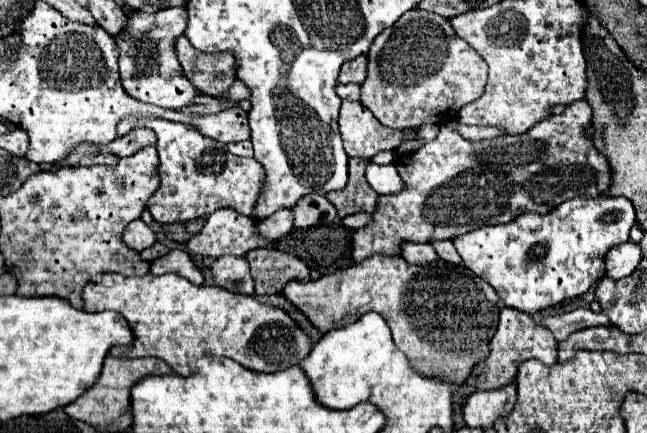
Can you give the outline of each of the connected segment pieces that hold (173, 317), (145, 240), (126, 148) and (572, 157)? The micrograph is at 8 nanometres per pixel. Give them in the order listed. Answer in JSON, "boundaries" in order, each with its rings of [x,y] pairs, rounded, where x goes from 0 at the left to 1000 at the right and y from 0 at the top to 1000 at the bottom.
{"boundaries":[[[[153,633],[131,661],[128,688],[128,716],[178,716],[196,734],[209,771],[206,799],[178,799],[168,813],[172,822],[240,822],[255,831],[277,868],[295,868],[304,831],[317,818],[351,822],[394,859],[428,859],[462,845],[484,804],[481,781],[440,716],[403,702],[391,684],[363,679],[338,661],[298,661],[274,633],[224,633],[202,642],[187,633]]],[[[206,508],[206,513],[199,513],[196,517],[196,527],[193,527],[193,536],[190,536],[190,559],[202,573],[202,577],[224,577],[224,573],[230,573],[230,568],[236,568],[236,559],[240,559],[240,540],[236,540],[236,531],[227,522],[227,517],[221,517],[218,508]]],[[[212,291],[206,300],[199,300],[193,314],[178,319],[168,333],[150,333],[150,351],[153,356],[178,356],[178,360],[199,360],[209,356],[218,337],[227,333],[240,333],[243,319],[236,309],[236,300],[224,296],[224,291]]],[[[904,231],[879,240],[864,268],[849,268],[802,314],[725,328],[697,286],[682,291],[675,319],[645,351],[611,370],[632,439],[586,453],[577,513],[546,540],[546,605],[573,587],[607,591],[623,559],[700,554],[747,522],[784,517],[805,494],[842,494],[873,462],[938,448],[947,393],[923,351],[907,300],[913,245]]]]}

